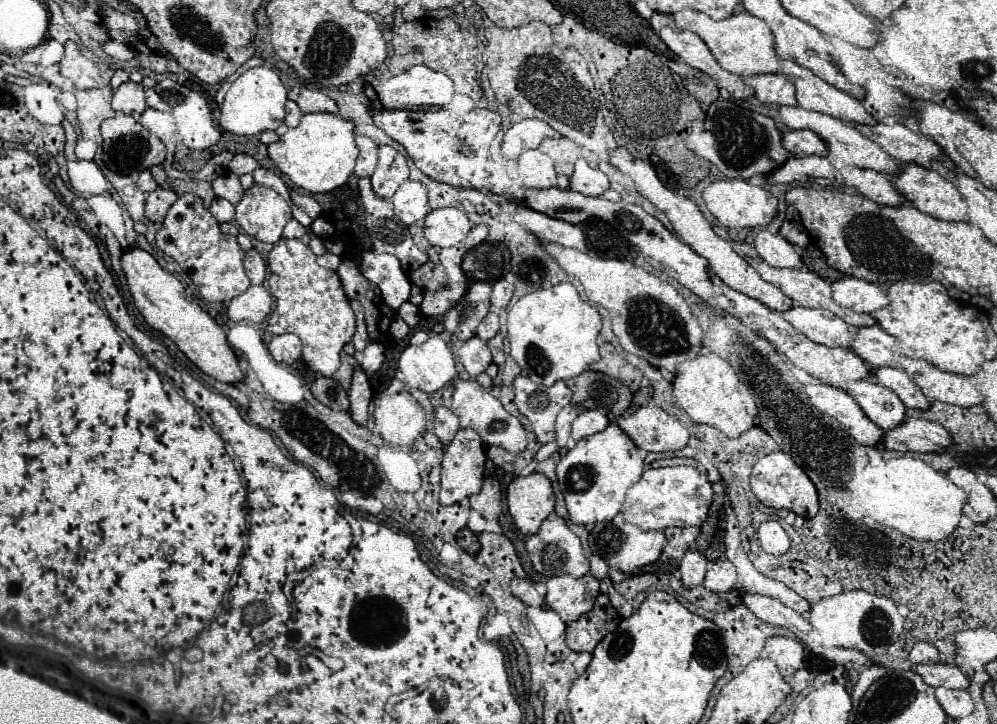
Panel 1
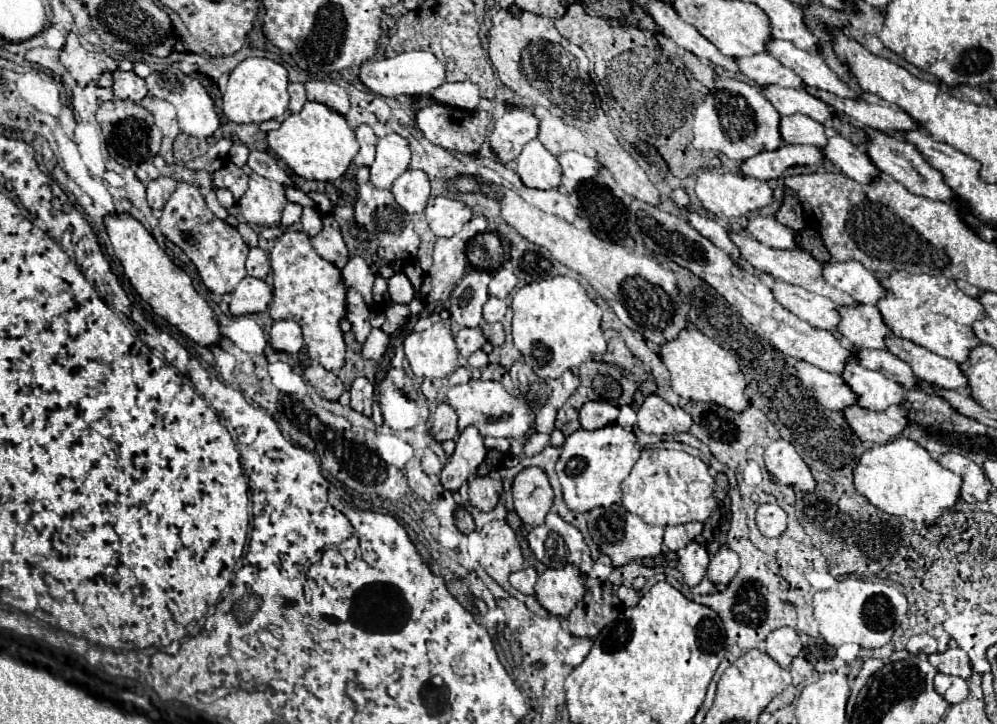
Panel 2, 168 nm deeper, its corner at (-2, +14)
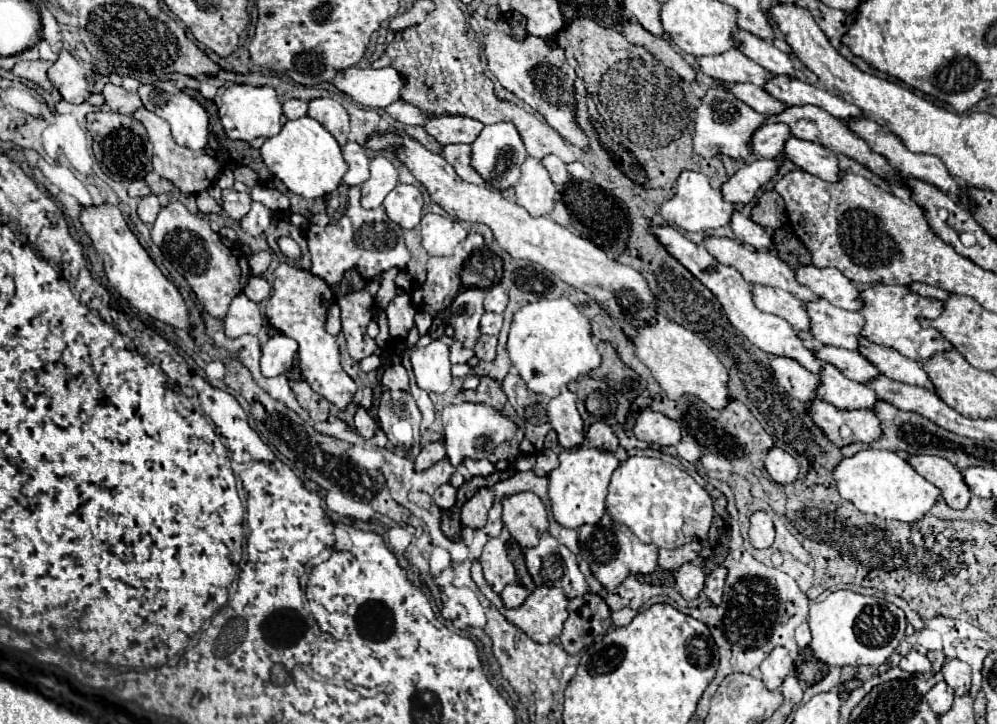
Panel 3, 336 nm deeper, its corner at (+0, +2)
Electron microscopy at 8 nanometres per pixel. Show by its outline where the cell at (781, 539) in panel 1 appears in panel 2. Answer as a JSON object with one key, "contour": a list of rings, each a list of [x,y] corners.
{"contour":[[[761,504],[757,508],[757,528],[767,538],[777,538],[787,530],[787,514],[779,504]]]}

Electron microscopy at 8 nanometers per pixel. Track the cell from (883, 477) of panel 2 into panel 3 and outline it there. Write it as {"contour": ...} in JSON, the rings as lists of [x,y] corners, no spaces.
{"contour":[[[867,448],[853,456],[845,456],[839,466],[835,466],[833,480],[841,498],[853,502],[859,512],[901,522],[919,520],[941,498],[939,490],[931,482],[919,476],[899,454],[889,450]]]}

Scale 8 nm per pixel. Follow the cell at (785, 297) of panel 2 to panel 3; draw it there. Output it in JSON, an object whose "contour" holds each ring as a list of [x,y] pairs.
{"contour":[[[753,286],[751,294],[759,310],[781,316],[795,330],[809,330],[809,318],[803,310],[803,302],[797,300],[793,294],[773,286]]]}

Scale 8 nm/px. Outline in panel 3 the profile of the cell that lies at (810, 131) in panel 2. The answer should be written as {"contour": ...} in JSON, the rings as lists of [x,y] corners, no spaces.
{"contour":[[[763,124],[751,138],[751,150],[761,158],[777,158],[783,154],[787,138],[791,138],[787,124]]]}

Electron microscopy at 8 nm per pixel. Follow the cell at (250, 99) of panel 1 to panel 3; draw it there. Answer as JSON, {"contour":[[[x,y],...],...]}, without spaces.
{"contour":[[[235,84],[227,88],[221,96],[221,108],[219,108],[219,118],[225,128],[227,138],[231,140],[245,140],[251,142],[253,138],[271,138],[279,134],[281,130],[281,104],[277,100],[277,94],[273,88],[255,88],[247,84]]]}

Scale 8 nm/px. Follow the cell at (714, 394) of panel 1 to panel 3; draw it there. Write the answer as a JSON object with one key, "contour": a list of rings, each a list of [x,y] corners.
{"contour":[[[655,314],[655,324],[647,324],[635,330],[633,344],[635,356],[651,370],[653,378],[667,392],[671,400],[677,400],[683,394],[699,396],[711,408],[725,408],[729,402],[727,392],[727,370],[719,362],[719,358],[711,352],[711,348],[695,334],[683,328],[681,324],[665,318],[663,314]]]}

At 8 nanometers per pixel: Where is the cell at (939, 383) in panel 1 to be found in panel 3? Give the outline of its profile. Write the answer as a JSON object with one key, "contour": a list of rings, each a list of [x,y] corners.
{"contour":[[[861,338],[859,354],[865,356],[883,376],[887,376],[891,380],[899,380],[905,384],[923,386],[927,390],[933,390],[933,384],[931,384],[929,376],[925,374],[925,370],[921,368],[921,364],[905,358],[897,350],[891,350],[891,348],[885,348],[885,346],[879,346],[879,344],[873,344],[873,342]]]}

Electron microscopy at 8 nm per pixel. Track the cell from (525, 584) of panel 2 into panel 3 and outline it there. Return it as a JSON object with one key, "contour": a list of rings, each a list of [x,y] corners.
{"contour":[[[511,584],[501,592],[501,600],[505,608],[517,608],[525,602],[525,598],[529,596],[529,592],[521,586],[521,584]]]}

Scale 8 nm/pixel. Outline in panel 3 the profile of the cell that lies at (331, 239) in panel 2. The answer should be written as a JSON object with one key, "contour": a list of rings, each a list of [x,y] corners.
{"contour":[[[351,186],[349,188],[349,206],[345,216],[335,224],[327,224],[325,228],[319,226],[309,226],[307,230],[307,244],[313,260],[311,272],[325,280],[327,284],[337,284],[343,278],[343,272],[347,270],[357,270],[361,278],[373,278],[393,266],[405,268],[409,262],[409,250],[405,248],[403,234],[387,234],[395,232],[391,230],[391,222],[385,214],[383,208],[375,210],[365,210],[359,204],[361,198],[361,188]]]}

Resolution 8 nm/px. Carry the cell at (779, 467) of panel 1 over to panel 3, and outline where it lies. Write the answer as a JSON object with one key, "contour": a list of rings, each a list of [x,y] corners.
{"contour":[[[773,446],[765,456],[765,470],[779,484],[793,484],[797,478],[797,460],[783,448]]]}

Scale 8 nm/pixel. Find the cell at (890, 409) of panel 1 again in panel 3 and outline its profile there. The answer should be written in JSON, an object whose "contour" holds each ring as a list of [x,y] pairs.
{"contour":[[[823,364],[823,370],[817,376],[819,376],[817,396],[841,410],[857,410],[857,408],[873,410],[873,406],[879,402],[873,390],[845,378],[831,364]]]}

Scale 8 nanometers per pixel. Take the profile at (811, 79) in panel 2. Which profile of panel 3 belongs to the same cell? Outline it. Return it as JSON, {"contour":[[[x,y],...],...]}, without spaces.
{"contour":[[[735,28],[731,32],[731,38],[735,38],[737,50],[743,52],[747,58],[769,70],[771,74],[787,74],[793,76],[793,64],[787,54],[777,50],[771,42],[763,38],[755,38],[753,34],[747,34],[747,30]]]}

